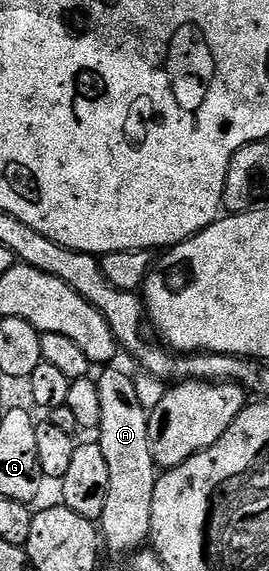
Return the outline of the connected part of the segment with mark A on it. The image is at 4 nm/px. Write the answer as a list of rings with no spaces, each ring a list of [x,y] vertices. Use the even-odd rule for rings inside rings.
[[[106,367],[97,374],[100,391],[100,423],[96,443],[108,463],[108,500],[100,518],[100,537],[114,553],[129,555],[147,544],[152,527],[152,495],[160,473],[152,459],[148,439],[147,406],[142,406],[138,385],[122,369]]]

